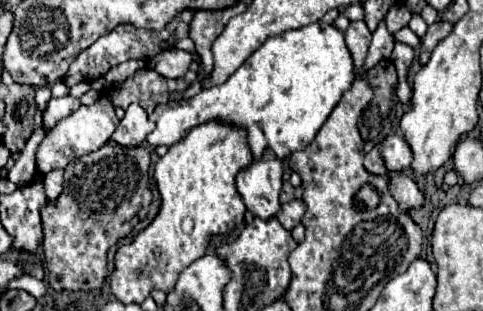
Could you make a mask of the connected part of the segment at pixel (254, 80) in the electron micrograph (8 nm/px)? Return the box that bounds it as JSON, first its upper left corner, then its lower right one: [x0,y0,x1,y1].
[146,22,354,160]

